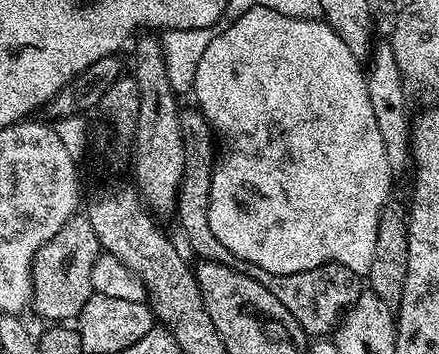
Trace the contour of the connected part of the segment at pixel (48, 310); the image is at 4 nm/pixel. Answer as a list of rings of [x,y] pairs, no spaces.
[[[76,213],[71,216],[33,257],[31,266],[31,294],[34,310],[39,310],[47,321],[78,320],[81,309],[85,309],[85,301],[93,294],[91,278],[93,277],[93,261],[101,253],[97,233],[93,233],[93,225],[86,214]]]

